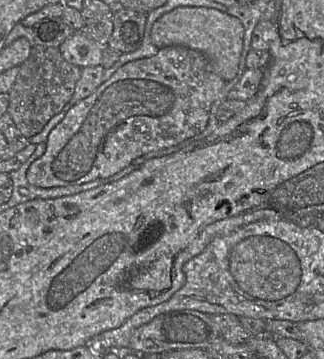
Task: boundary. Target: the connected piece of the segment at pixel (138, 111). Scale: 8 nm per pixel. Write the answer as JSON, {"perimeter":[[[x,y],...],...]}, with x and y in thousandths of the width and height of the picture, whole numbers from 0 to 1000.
{"perimeter":[[[537,125],[491,136],[488,148],[460,162],[426,164],[401,170],[373,184],[336,220],[321,226],[281,265],[235,287],[204,315],[194,334],[176,345],[151,370],[142,390],[142,418],[136,429],[111,443],[86,468],[80,496],[96,515],[127,524],[198,521],[219,515],[256,513],[290,504],[306,496],[340,493],[383,468],[395,465],[410,446],[438,437],[448,429],[519,415],[549,407],[574,390],[583,390],[617,373],[645,329],[645,309],[654,290],[667,279],[679,279],[679,290],[698,279],[698,234],[682,214],[676,214],[654,192],[639,159],[620,145],[559,128]]]}

